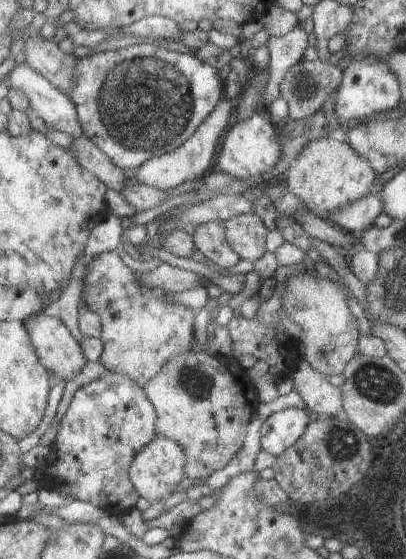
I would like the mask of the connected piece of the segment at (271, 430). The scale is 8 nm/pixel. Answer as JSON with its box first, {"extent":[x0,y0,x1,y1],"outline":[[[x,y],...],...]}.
{"extent":[262,407,314,457],"outline":[[[291,407],[278,410],[262,424],[262,449],[276,457],[292,449],[312,423],[314,416],[306,408]]]}

